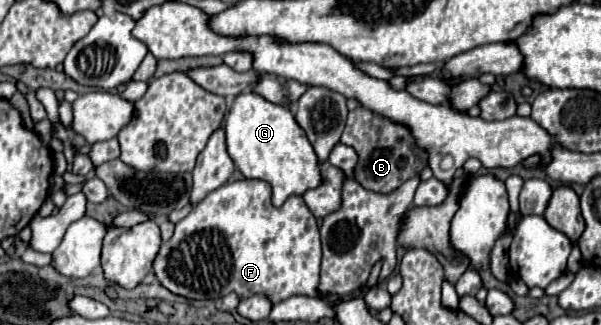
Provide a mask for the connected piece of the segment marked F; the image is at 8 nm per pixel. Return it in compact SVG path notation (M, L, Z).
M239 179L239 181L233 181L233 183L225 183L219 189L211 191L197 207L191 209L191 213L183 221L179 221L175 225L173 237L167 243L161 245L161 249L159 249L157 257L155 257L153 271L155 271L155 275L157 275L157 279L159 279L159 283L163 287L167 287L171 293L187 297L187 299L219 299L219 297L225 297L227 293L237 293L239 299L247 299L247 297L253 297L253 295L265 295L275 305L275 303L279 303L279 301L283 301L287 297L293 297L293 295L317 297L315 285L319 283L319 259L321 259L321 243L319 243L317 219L313 217L311 209L305 205L303 197L301 195L291 195L281 207L273 207L273 203L271 203L271 185L267 181L261 181L261 179Z

